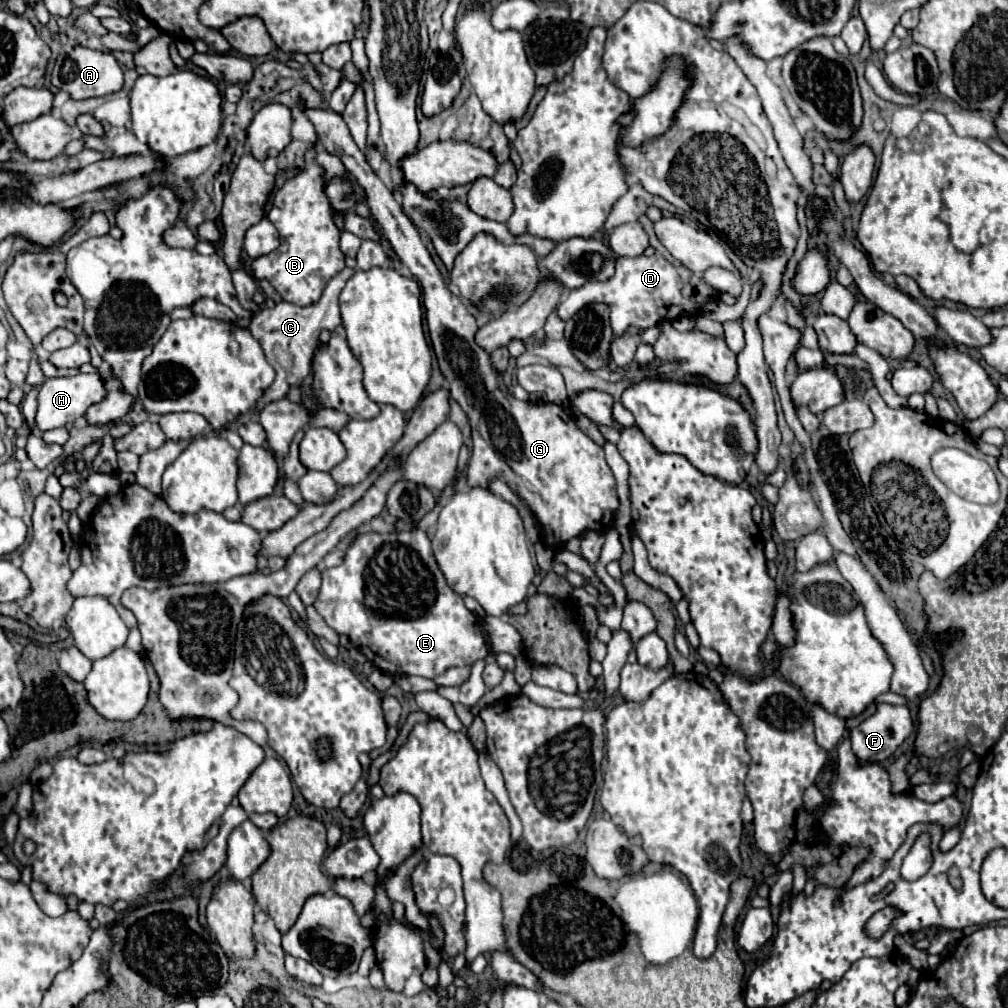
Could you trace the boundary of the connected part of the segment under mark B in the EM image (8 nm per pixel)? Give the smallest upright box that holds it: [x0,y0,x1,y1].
[248,148,344,306]

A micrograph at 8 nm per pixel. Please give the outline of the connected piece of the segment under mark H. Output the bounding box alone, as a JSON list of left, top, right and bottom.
[36,372,106,430]

